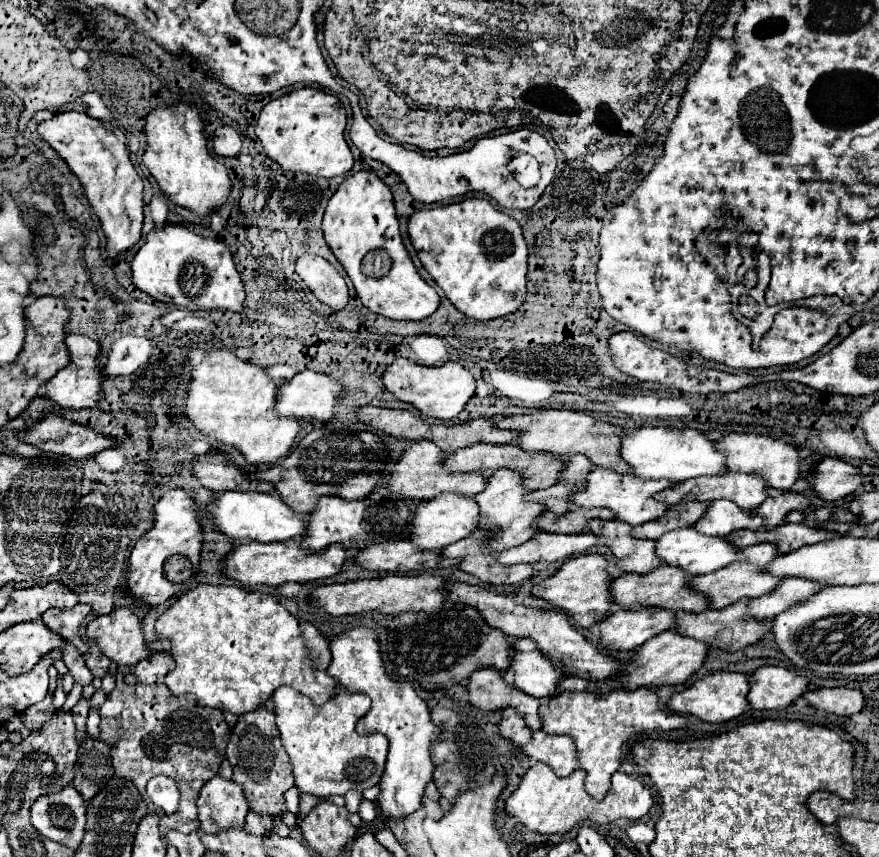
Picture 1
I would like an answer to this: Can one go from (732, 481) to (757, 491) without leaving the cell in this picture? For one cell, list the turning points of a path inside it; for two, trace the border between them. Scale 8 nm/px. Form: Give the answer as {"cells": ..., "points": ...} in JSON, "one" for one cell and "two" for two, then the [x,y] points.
{"cells":"one","points":[[734,476]]}

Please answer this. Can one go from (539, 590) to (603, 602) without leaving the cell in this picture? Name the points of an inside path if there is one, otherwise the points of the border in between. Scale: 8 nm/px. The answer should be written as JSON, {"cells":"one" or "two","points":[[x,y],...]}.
{"cells":"one","points":[[588,591],[601,595]]}

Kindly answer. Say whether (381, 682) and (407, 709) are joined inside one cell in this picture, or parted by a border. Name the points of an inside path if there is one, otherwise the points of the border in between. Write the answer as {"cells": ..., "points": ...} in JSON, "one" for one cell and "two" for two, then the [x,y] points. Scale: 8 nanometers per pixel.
{"cells":"one","points":[[405,708]]}

